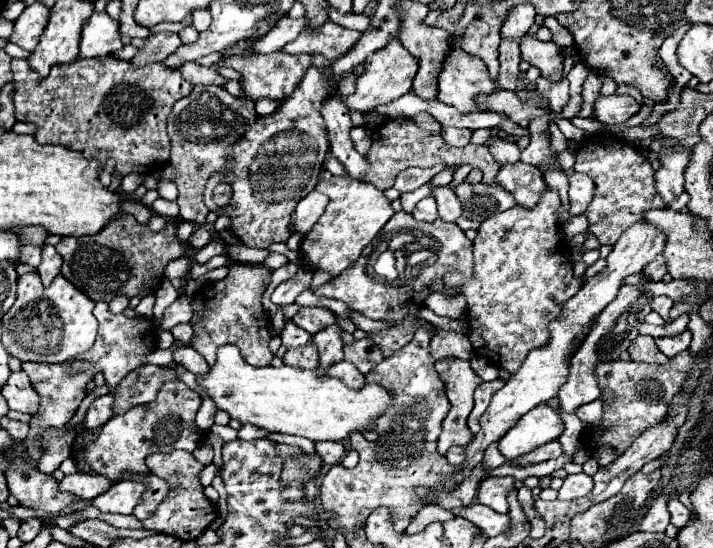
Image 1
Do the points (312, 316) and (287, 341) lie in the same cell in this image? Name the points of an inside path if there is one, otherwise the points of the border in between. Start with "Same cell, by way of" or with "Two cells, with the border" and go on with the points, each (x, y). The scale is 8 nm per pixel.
Two cells, with the border (292, 320), (299, 328), (302, 328), (304, 331), (308, 331), (308, 333), (310, 333), (310, 335), (313, 336)

